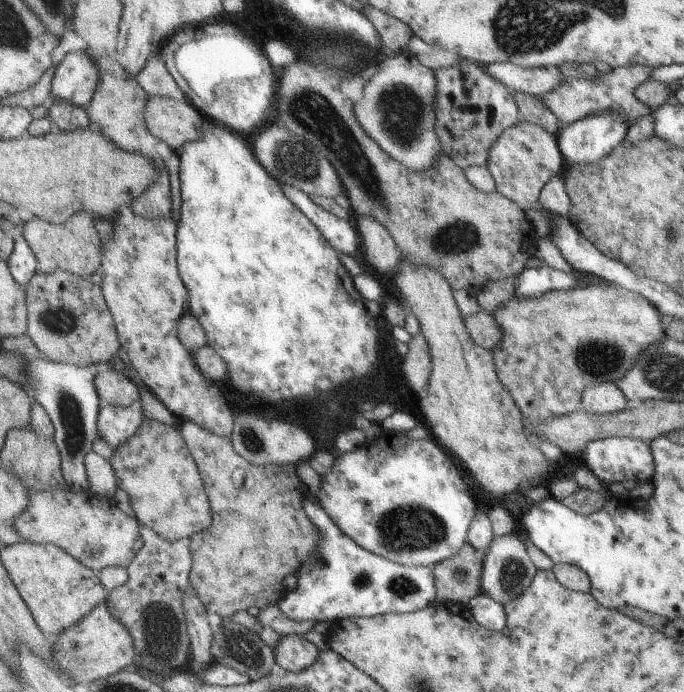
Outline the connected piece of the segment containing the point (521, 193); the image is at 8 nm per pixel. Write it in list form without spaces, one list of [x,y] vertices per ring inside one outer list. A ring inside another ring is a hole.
[[[521,120],[514,128],[506,128],[496,144],[490,146],[485,166],[494,178],[497,192],[515,201],[524,211],[539,208],[540,194],[550,178],[564,176],[565,159],[560,153],[557,140],[538,124]]]

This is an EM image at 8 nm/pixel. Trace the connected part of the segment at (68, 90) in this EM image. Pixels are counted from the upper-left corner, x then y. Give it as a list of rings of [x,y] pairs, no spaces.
[[[87,51],[70,52],[57,68],[53,99],[88,109],[99,91],[100,66]]]

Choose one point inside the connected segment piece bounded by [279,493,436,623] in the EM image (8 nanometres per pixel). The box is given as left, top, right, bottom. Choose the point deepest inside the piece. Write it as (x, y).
(348, 580)

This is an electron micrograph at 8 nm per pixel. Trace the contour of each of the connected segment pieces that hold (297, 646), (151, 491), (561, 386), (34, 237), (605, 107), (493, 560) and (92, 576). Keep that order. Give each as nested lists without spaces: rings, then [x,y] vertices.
[[[300,634],[286,635],[276,649],[283,670],[300,672],[312,668],[319,660],[319,650]]]
[[[146,417],[140,434],[128,440],[111,459],[118,484],[128,493],[140,523],[152,526],[170,541],[206,532],[214,522],[204,478],[192,454],[182,430]]]
[[[606,282],[596,286],[584,285],[574,291],[552,292],[538,300],[512,297],[493,313],[504,332],[503,339],[493,348],[499,380],[504,388],[508,388],[524,415],[532,421],[546,422],[580,412],[584,409],[584,391],[591,384],[622,380],[639,361],[644,348],[661,343],[666,333],[661,315],[662,312],[642,294]]]
[[[88,212],[76,214],[66,224],[46,222],[38,218],[25,225],[23,235],[38,258],[39,272],[52,273],[63,269],[66,272],[72,272],[74,276],[78,274],[80,277],[92,277],[92,274],[97,274],[98,270],[102,270],[104,242],[96,228],[96,218]]]
[[[624,66],[617,67],[612,72],[606,74],[598,74],[596,78],[584,78],[584,80],[571,79],[569,82],[560,84],[556,90],[544,94],[540,99],[547,108],[558,118],[563,125],[578,123],[580,120],[587,119],[590,115],[595,114],[616,114],[620,112],[626,122],[628,128],[636,126],[644,118],[648,116],[651,108],[643,104],[633,95],[634,88],[639,83],[649,80],[648,76],[652,76],[652,68],[648,66]]]
[[[506,534],[502,538],[493,538],[488,550],[483,552],[484,571],[482,572],[481,594],[492,598],[498,604],[511,602],[530,587],[535,575],[536,566],[528,558],[526,546],[516,534]]]
[[[22,540],[2,550],[2,558],[38,624],[52,637],[68,632],[68,628],[78,627],[87,618],[86,614],[91,615],[108,597],[100,574],[59,545]]]

